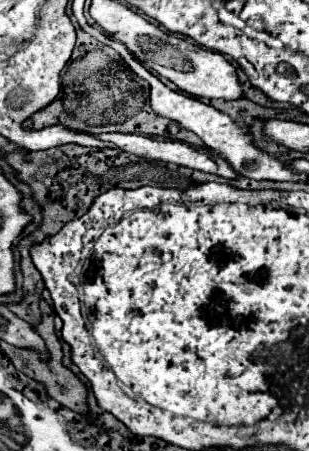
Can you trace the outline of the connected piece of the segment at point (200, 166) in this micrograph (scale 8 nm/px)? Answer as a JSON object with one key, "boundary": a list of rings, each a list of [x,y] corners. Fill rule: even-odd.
{"boundary":[[[100,134],[100,140],[112,142],[124,152],[142,156],[146,160],[162,160],[172,162],[178,166],[210,172],[216,176],[222,176],[226,180],[236,180],[238,174],[222,160],[204,152],[198,152],[194,146],[184,142],[172,142],[172,140],[154,140],[140,134]]]}

